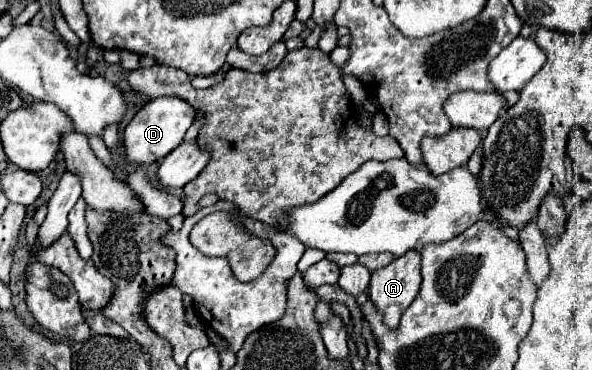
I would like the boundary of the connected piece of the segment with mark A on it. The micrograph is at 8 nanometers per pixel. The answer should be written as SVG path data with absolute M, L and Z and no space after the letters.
M408 251L390 265L374 269L370 279L370 299L384 313L388 327L398 327L404 309L414 301L420 289L420 253Z

